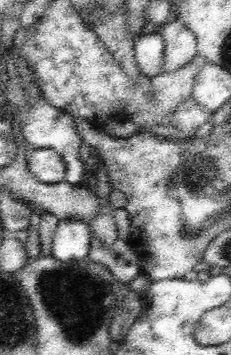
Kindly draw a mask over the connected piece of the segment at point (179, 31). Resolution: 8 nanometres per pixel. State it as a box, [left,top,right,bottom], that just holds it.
[159,17,198,71]

